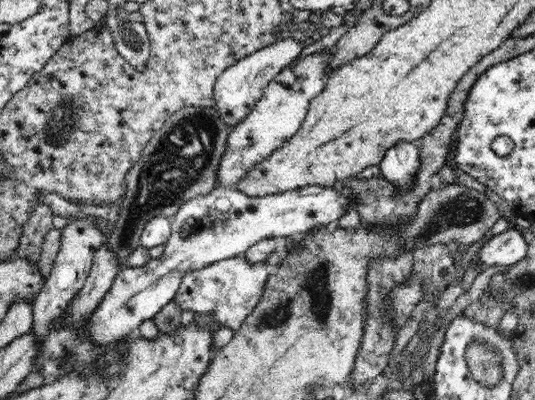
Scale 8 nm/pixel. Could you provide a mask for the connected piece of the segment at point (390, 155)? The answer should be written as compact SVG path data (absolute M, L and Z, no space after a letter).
M401 142L385 152L379 162L381 175L396 186L396 190L411 190L419 172L419 147L417 142Z

